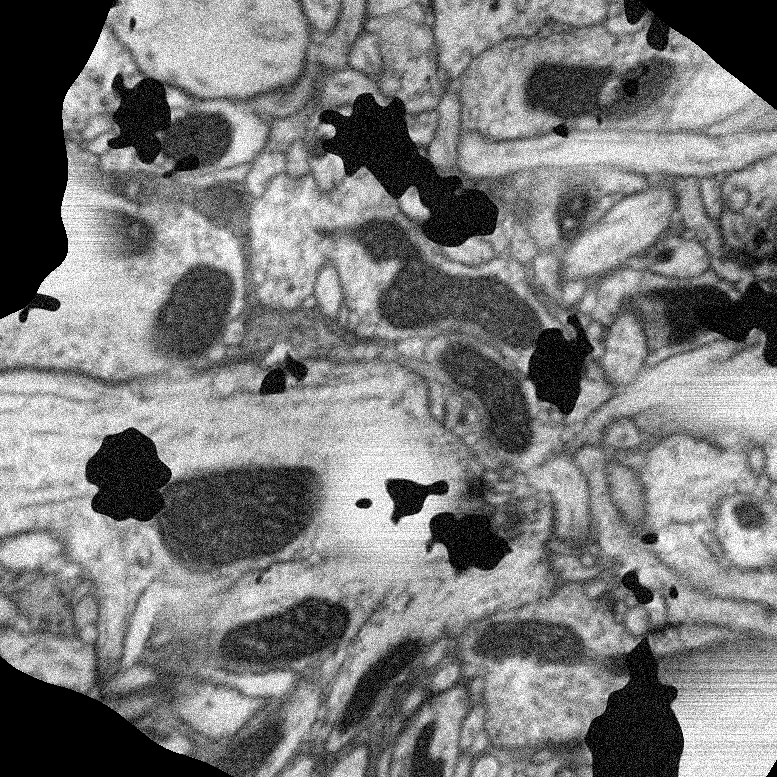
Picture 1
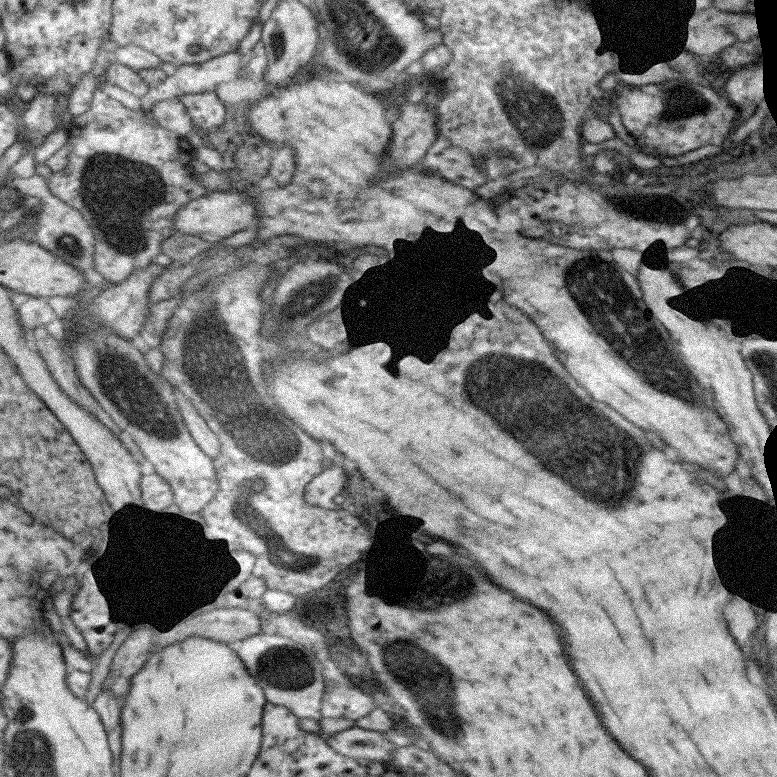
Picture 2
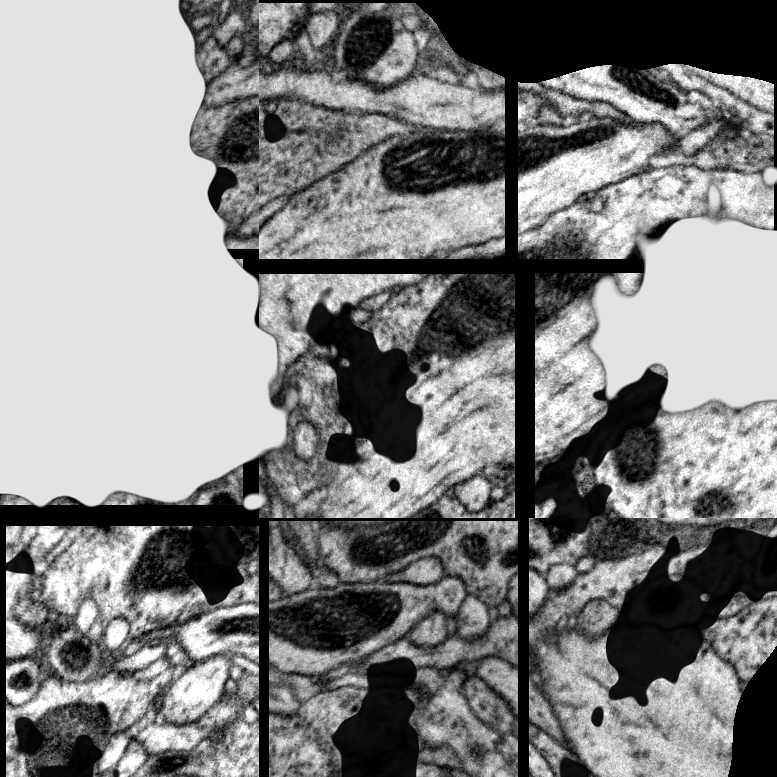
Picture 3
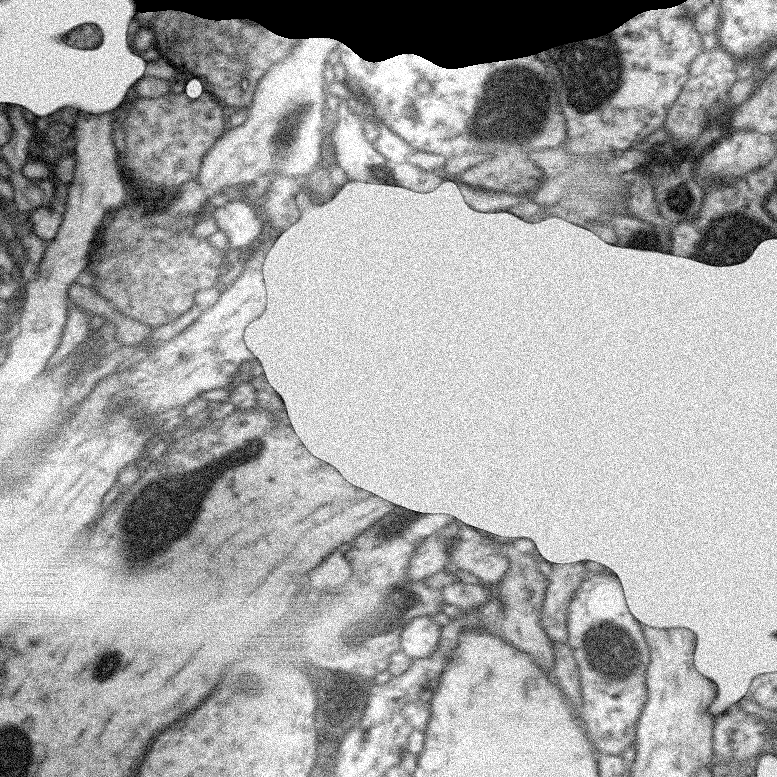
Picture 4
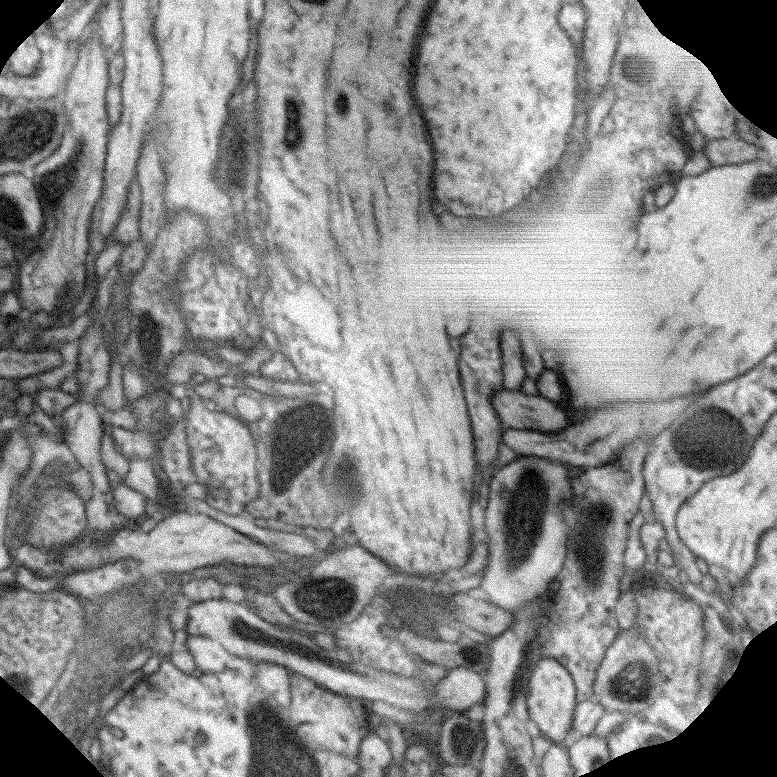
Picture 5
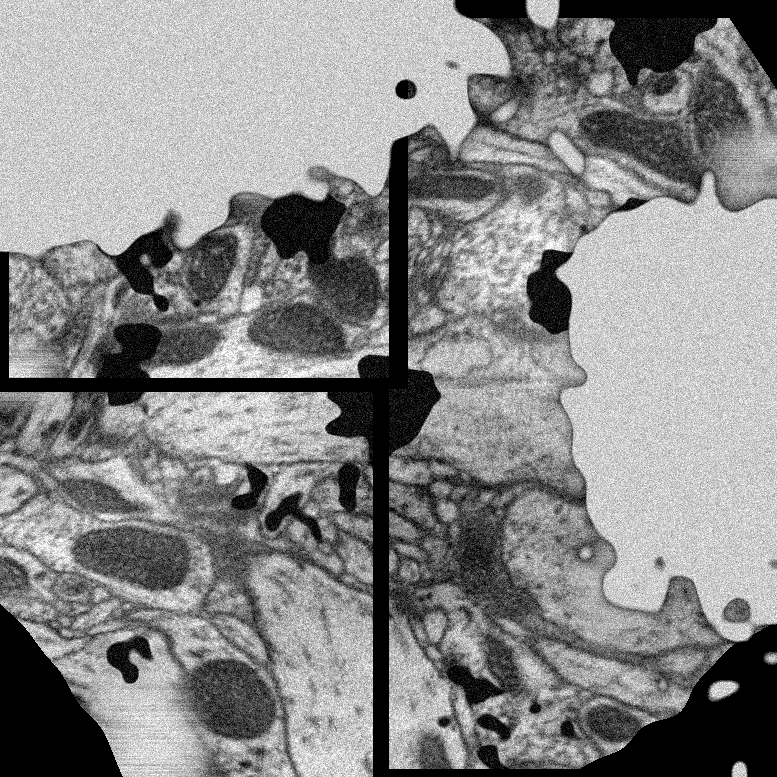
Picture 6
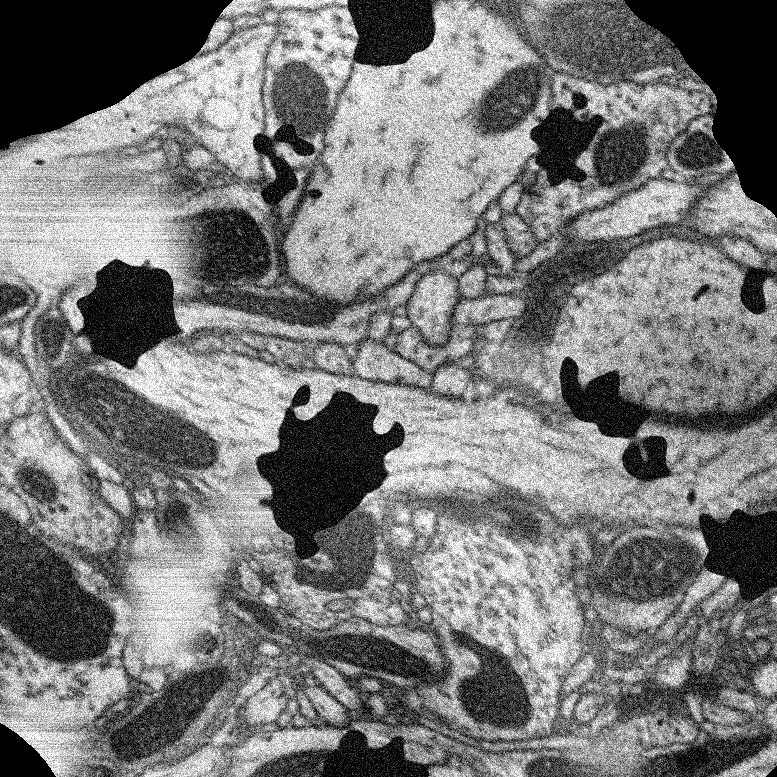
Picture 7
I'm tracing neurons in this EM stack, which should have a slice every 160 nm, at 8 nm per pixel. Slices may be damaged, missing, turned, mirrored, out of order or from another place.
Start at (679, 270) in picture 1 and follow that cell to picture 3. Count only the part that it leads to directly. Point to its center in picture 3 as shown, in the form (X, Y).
(314, 631)

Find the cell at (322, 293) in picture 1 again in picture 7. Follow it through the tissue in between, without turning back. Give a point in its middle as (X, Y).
(449, 381)

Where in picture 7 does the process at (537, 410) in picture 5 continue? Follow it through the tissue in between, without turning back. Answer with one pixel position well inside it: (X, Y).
(373, 361)

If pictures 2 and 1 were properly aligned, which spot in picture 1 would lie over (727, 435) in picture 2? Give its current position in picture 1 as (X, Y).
(149, 657)

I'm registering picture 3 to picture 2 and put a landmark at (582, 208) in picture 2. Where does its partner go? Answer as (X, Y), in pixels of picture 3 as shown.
(329, 136)

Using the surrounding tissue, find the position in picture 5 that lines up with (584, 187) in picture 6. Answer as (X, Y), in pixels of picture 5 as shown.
(118, 247)

